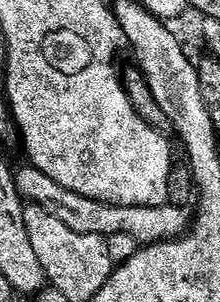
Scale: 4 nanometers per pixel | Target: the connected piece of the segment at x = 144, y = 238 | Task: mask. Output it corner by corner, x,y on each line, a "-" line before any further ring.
25,165
22,171
16,172
18,193
29,203
39,205
51,213
51,217
63,221
67,229
75,229
75,233
91,233
92,235
111,236
127,234
141,245
165,243
168,239
179,239
191,226
190,212
181,207
166,205
163,207
148,207
147,205
111,205
103,201
95,201
91,197
83,197
83,193
71,193
71,189
63,189
59,181
51,181
47,173
37,167

